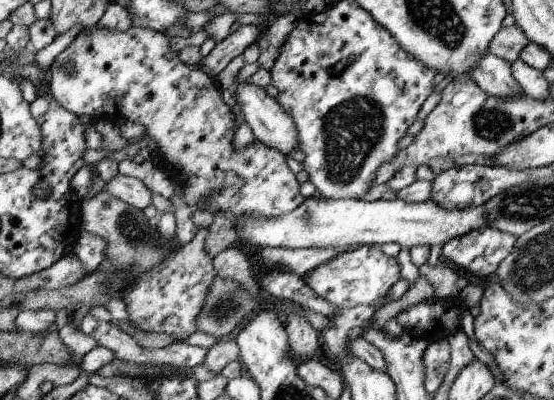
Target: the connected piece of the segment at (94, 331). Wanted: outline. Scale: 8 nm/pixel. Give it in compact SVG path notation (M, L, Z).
M88 313L82 323L80 323L80 331L92 339L96 339L98 347L106 347L114 353L114 359L122 359L122 361L132 361L132 363L138 363L138 365L156 365L156 367L174 367L174 369L190 369L190 367L196 367L196 365L202 365L204 363L204 357L206 357L206 351L204 347L192 347L192 345L186 345L186 343L168 343L164 349L152 349L152 351L146 351L142 347L138 347L134 343L134 339L122 331L118 331L116 327L108 325L106 321L94 321L92 315Z

